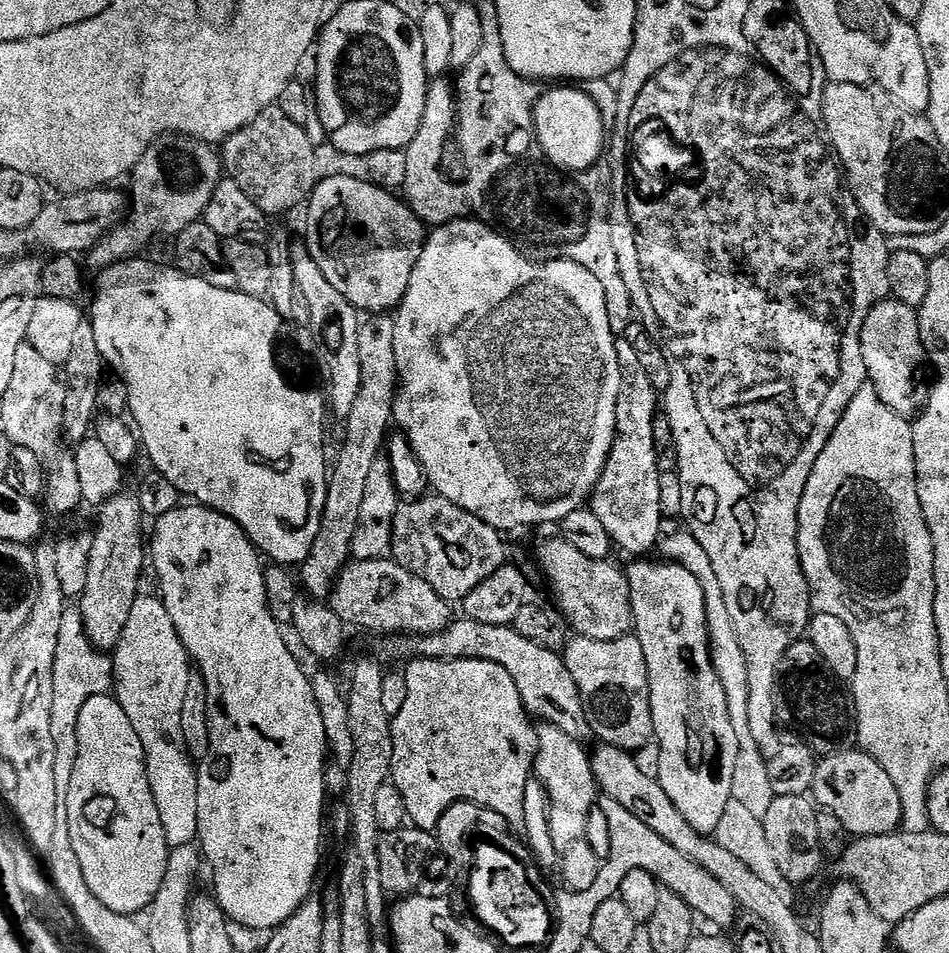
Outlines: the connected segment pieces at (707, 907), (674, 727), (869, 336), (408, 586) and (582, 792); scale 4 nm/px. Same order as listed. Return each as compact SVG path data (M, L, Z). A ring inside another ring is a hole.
M601 797L598 802L598 810L599 808L608 830L609 852L600 865L598 878L595 879L592 886L579 891L581 896L588 896L598 886L604 886L606 899L611 900L619 893L622 879L625 878L626 874L630 873L631 870L640 869L650 873L661 887L671 890L684 900L693 913L699 917L701 914L710 923L724 928L735 920L736 912L738 913L736 900L726 890L726 886L723 886L722 882L718 882L709 871L686 858L668 842L663 842L658 834L650 830L644 822L635 818L631 812L619 806L618 802L614 802L613 799Z
M636 558L631 563L626 568L626 579L628 601L632 603L632 627L646 660L654 744L660 747L660 761L656 764L654 775L662 790L666 790L670 802L674 802L678 814L682 814L682 818L686 818L694 830L712 834L722 816L722 810L732 799L731 778L734 776L738 743L730 724L726 693L711 662L710 625L706 618L704 591L698 578L694 578L694 574L690 574L690 570L680 564L655 564L652 558Z
M891 298L873 304L860 331L860 349L864 359L867 383L872 385L873 390L878 394L878 398L882 398L882 402L886 402L886 406L890 406L890 410L894 410L899 416L915 417L918 412L915 396L916 367L919 366L920 360L922 364L925 359L924 344L920 341L920 318L917 309Z
M391 558L357 560L341 568L330 591L330 607L346 626L353 624L368 632L429 636L450 622L449 601Z
M544 726L535 733L536 754L534 757L534 776L544 787L551 807L565 812L568 816L584 816L593 810L598 800L596 779L592 773L589 753L584 752L581 741L574 736L562 734L562 730Z

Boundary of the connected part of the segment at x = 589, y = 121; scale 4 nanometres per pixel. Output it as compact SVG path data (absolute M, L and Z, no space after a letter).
M556 86L533 105L533 129L547 163L560 171L575 174L593 169L606 142L606 121L594 100L574 86Z

